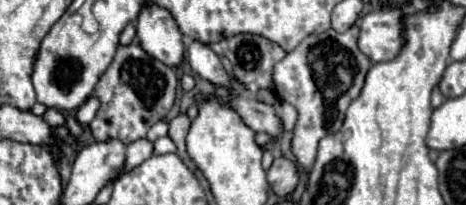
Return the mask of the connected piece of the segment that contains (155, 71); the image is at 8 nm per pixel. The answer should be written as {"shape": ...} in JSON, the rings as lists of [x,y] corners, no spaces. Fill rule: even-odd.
{"shape":[[[137,42],[129,46],[119,46],[113,62],[95,86],[95,96],[99,98],[101,106],[93,122],[89,124],[93,138],[97,142],[119,140],[125,146],[145,138],[149,128],[159,120],[165,120],[165,116],[169,114],[175,102],[177,84],[177,72],[163,62],[151,58]]]}

